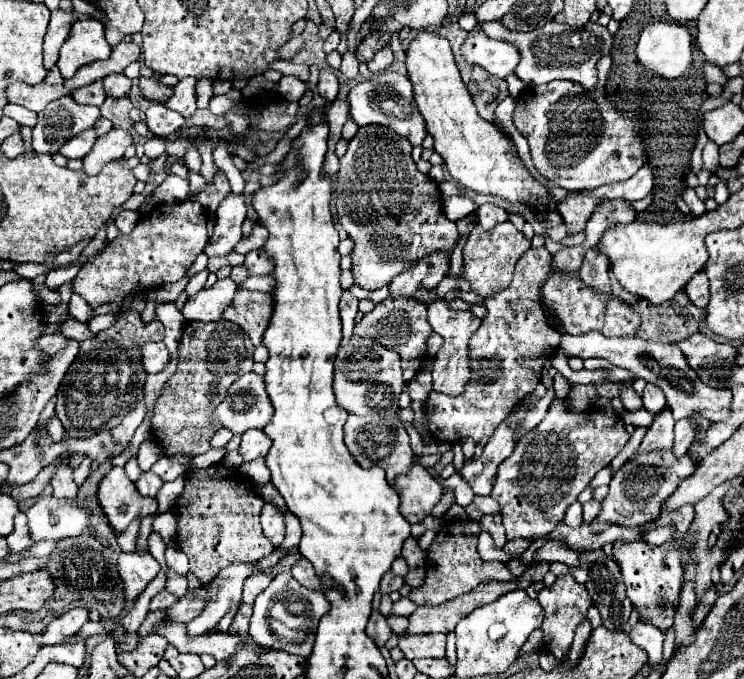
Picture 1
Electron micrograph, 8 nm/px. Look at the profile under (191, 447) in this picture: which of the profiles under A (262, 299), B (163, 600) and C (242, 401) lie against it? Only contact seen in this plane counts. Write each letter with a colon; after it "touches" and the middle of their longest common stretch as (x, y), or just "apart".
A: touches (241, 330)
B: apart
C: touches (225, 396)

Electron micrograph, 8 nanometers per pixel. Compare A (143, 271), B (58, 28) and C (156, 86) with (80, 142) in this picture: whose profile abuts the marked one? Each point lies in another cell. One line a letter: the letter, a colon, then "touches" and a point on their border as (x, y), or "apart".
A: apart
B: apart
C: apart

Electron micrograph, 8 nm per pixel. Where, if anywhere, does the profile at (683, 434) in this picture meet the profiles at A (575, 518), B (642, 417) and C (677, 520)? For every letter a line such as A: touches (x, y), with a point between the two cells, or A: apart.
A: apart
B: apart
C: apart

